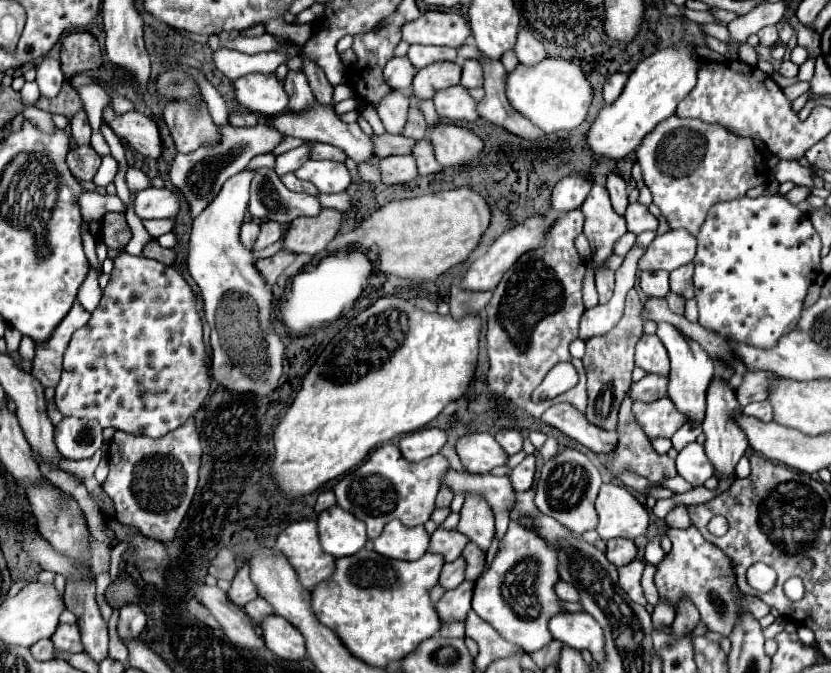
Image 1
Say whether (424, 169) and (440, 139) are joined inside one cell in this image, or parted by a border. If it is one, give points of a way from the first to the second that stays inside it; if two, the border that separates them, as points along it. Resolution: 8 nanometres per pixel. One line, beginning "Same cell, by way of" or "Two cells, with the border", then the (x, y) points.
Two cells, with the border (426, 138), (432, 145), (435, 154), (435, 159), (442, 165), (443, 169)

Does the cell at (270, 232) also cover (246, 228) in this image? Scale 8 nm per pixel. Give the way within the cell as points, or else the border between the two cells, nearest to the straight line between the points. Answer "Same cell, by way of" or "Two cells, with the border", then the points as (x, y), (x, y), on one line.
Two cells, with the border (252, 249), (253, 245), (255, 244), (255, 241), (259, 238), (260, 235), (260, 222)

